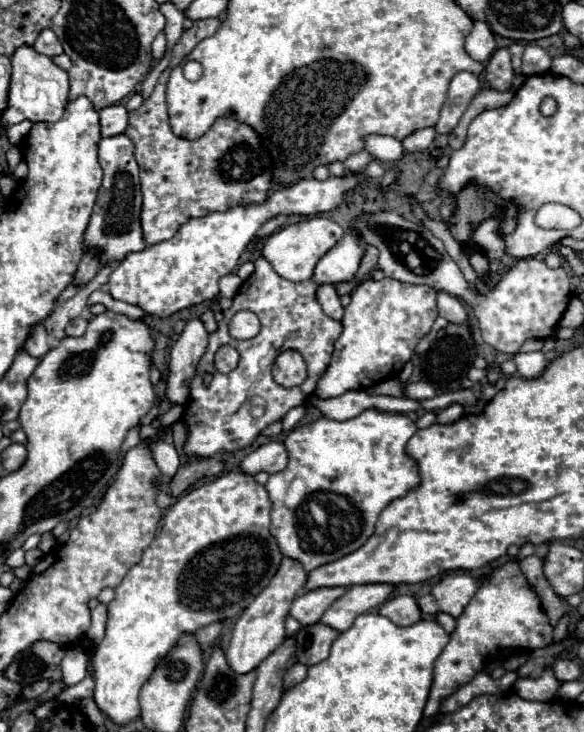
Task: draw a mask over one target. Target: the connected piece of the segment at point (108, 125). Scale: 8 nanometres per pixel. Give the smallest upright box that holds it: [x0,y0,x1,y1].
[100,104,128,136]

